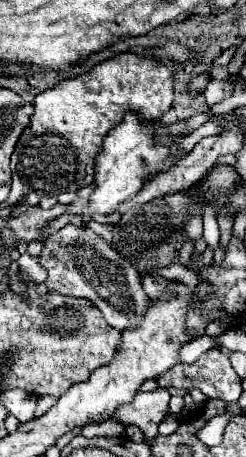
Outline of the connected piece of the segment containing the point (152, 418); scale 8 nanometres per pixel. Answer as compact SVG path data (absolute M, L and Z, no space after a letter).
M155 389L151 393L139 391L131 403L117 407L111 417L123 425L137 425L145 433L145 439L155 437L157 425L167 417L169 397L167 389Z

